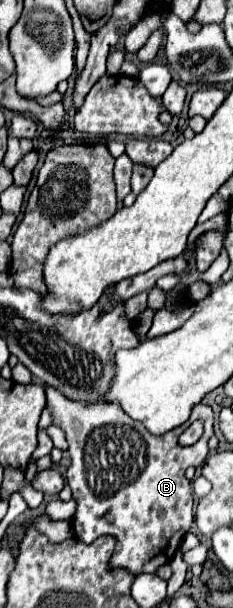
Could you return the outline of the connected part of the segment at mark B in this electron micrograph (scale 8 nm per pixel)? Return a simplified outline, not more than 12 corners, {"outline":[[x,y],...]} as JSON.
{"outline":[[49,386],[77,500],[75,536],[117,538],[135,576],[170,562],[190,531],[185,470],[215,422],[163,436],[119,404],[71,402]]}

